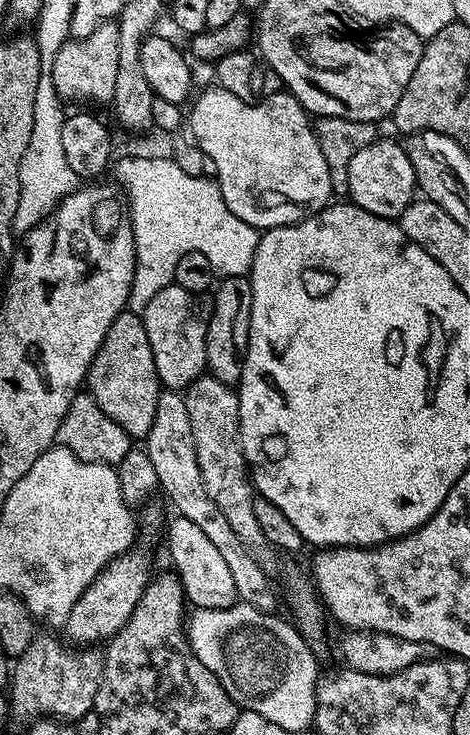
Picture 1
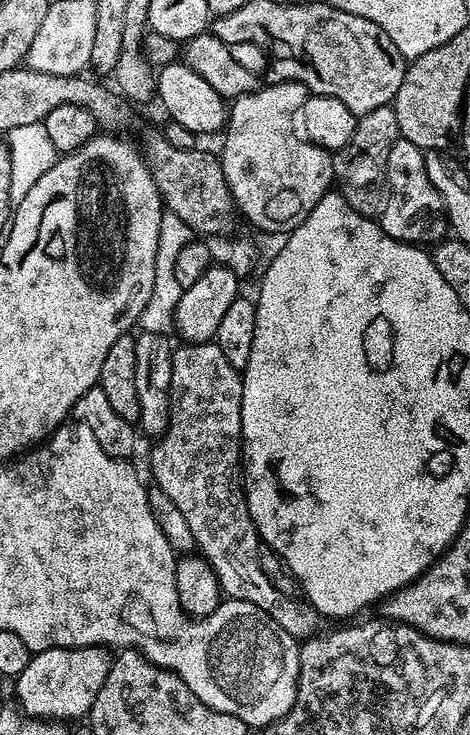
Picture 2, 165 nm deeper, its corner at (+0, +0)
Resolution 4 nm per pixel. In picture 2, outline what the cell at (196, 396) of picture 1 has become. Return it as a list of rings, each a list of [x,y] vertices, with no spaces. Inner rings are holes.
[[[215,342],[206,344],[181,343],[172,353],[172,414],[168,423],[168,429],[164,431],[163,436],[153,443],[156,445],[152,448],[152,476],[156,479],[154,481],[155,487],[161,488],[168,497],[173,499],[174,506],[178,506],[178,510],[182,510],[182,514],[186,514],[186,523],[190,526],[190,534],[194,534],[194,542],[196,543],[199,555],[203,556],[209,566],[216,571],[221,593],[225,597],[234,600],[250,602],[254,606],[258,606],[258,610],[266,610],[266,614],[270,614],[270,618],[274,618],[274,622],[278,622],[278,626],[282,626],[282,630],[286,630],[286,634],[290,634],[298,642],[303,642],[308,637],[317,635],[316,619],[318,619],[318,613],[316,609],[303,599],[297,598],[295,600],[292,594],[278,590],[278,586],[274,586],[274,582],[270,582],[270,578],[266,578],[266,574],[262,574],[262,566],[258,562],[258,550],[262,541],[256,532],[254,522],[250,518],[248,497],[246,495],[246,480],[242,475],[242,441],[240,435],[242,434],[243,389],[244,382],[241,373],[230,364],[226,354],[222,354],[222,350]]]

